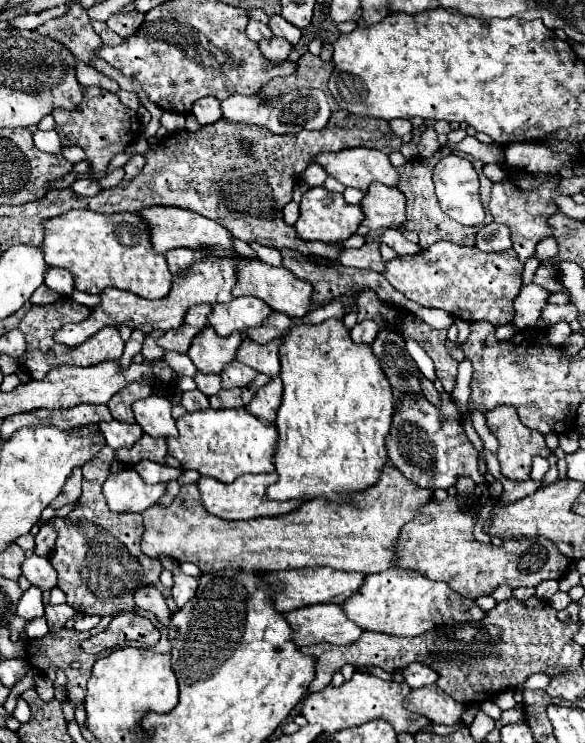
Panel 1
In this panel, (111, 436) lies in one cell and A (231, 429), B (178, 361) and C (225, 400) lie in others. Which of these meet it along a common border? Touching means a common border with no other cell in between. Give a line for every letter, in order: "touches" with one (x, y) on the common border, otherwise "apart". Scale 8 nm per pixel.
A: apart
B: apart
C: apart

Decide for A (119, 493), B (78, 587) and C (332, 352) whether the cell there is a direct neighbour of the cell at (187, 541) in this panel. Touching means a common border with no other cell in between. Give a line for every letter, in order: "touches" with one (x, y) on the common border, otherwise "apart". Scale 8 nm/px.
A: touches (148, 507)
B: touches (140, 541)
C: touches (353, 496)

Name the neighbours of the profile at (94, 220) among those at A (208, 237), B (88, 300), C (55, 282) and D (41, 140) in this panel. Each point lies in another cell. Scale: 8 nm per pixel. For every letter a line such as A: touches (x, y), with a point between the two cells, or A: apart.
A: touches (150, 234)
B: touches (87, 292)
C: touches (66, 270)
D: apart

